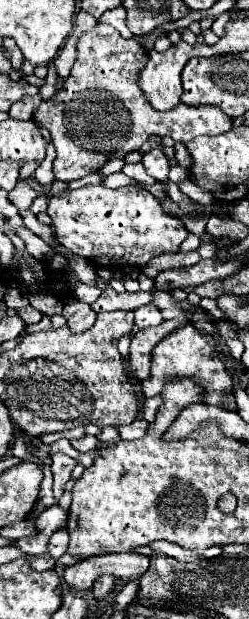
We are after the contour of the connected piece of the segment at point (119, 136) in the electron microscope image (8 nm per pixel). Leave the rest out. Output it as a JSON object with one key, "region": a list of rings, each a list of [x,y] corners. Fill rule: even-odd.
{"region":[[[98,22],[92,30],[84,32],[76,44],[76,62],[72,66],[70,78],[66,80],[64,88],[48,102],[42,102],[34,110],[34,120],[38,120],[52,136],[52,144],[56,146],[56,160],[54,160],[54,176],[56,180],[78,180],[86,174],[96,172],[104,160],[120,158],[120,154],[136,152],[144,144],[144,140],[152,134],[158,136],[172,136],[176,142],[188,142],[200,134],[224,134],[232,128],[232,118],[226,116],[218,106],[188,106],[178,104],[176,108],[168,112],[154,110],[146,96],[140,92],[136,84],[136,72],[140,66],[144,66],[148,60],[148,54],[144,46],[140,46],[134,38],[126,40],[118,34],[116,28],[110,24]],[[88,90],[102,90],[108,92],[108,98],[84,98],[84,92]]]}

